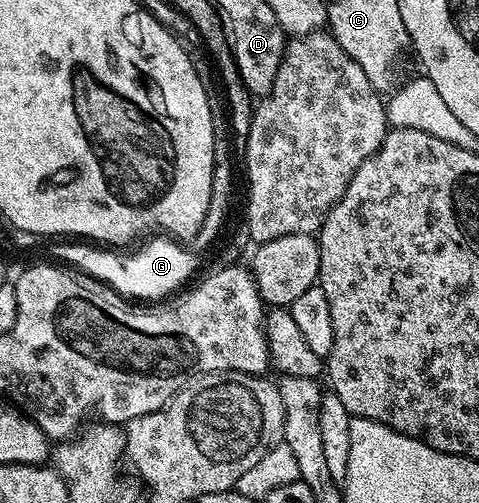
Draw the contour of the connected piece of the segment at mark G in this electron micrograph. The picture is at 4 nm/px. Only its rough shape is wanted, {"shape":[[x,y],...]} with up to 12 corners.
{"shape":[[164,235],[119,257],[81,241],[55,241],[69,264],[124,298],[159,301],[195,271],[197,257]]}

